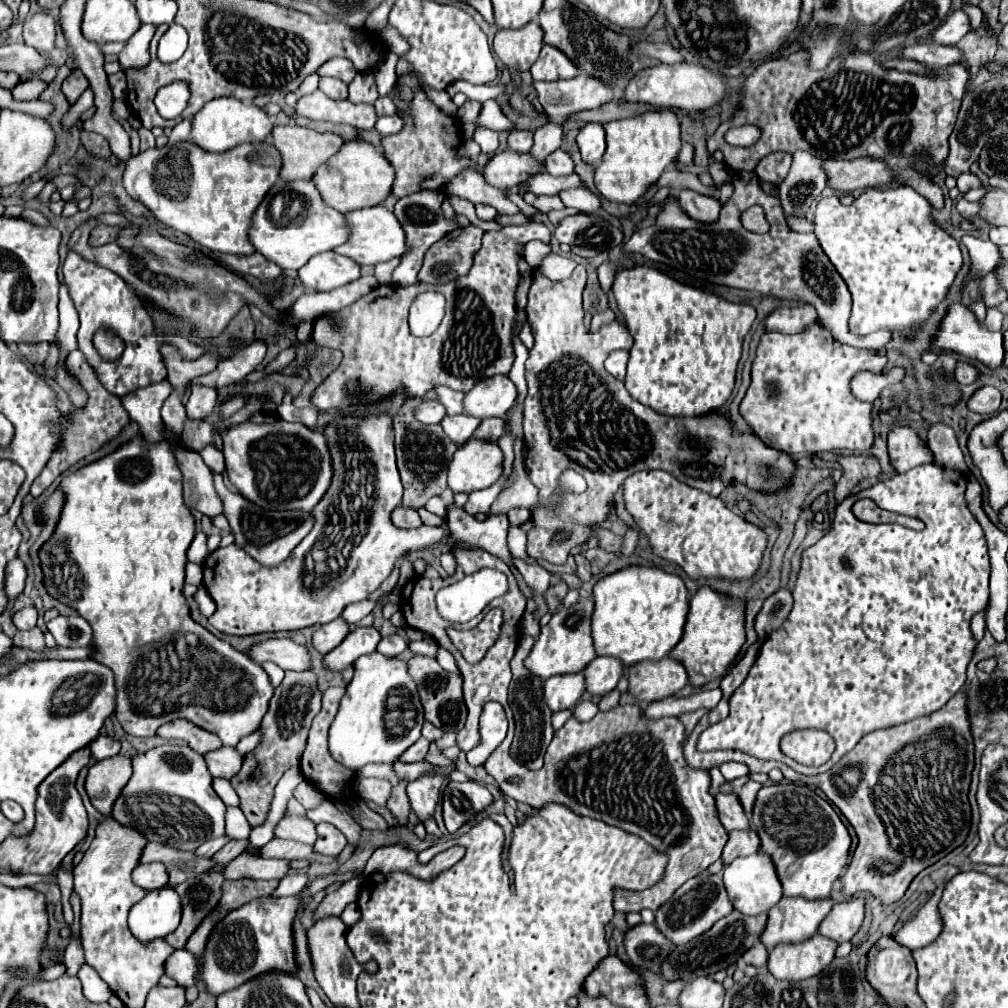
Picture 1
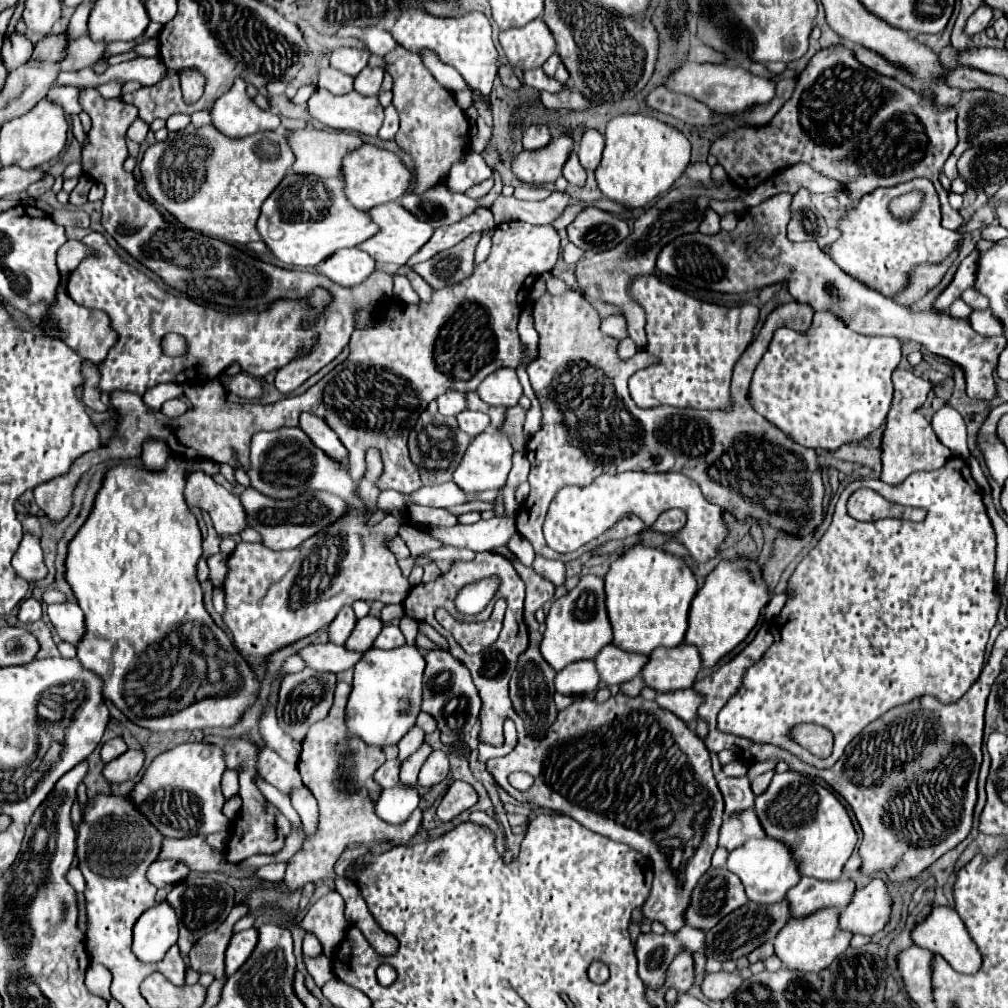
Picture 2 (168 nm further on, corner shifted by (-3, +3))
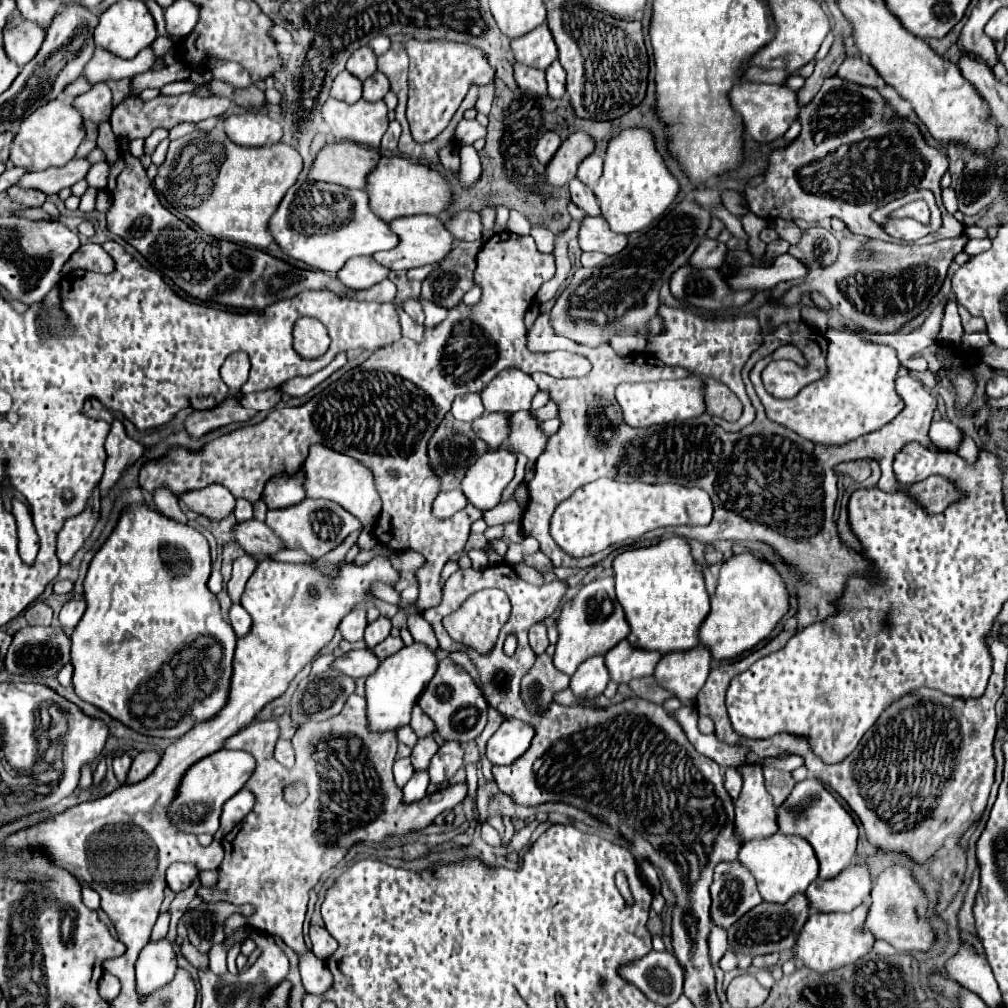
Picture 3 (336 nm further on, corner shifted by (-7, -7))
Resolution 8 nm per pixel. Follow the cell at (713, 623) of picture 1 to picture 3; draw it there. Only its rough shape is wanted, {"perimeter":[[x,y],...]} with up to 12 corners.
{"perimeter":[[721,565],[699,639],[713,659],[765,641],[787,611],[775,567]]}

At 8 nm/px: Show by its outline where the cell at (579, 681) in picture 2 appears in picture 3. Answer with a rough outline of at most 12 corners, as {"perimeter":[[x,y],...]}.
{"perimeter":[[595,655],[571,677],[577,697],[601,695],[609,673],[605,657]]}

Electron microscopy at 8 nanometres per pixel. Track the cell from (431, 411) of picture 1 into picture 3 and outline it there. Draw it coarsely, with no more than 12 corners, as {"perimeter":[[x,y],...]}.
{"perimeter":[[479,393],[457,397],[451,413],[459,421],[483,415]]}

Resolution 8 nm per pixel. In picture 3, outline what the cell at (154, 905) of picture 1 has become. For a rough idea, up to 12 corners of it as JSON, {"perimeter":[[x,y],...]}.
{"perimeter":[[161,939],[137,959],[141,1001],[177,971],[175,949]]}

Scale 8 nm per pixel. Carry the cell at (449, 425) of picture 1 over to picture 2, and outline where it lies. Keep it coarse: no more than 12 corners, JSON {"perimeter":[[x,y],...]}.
{"perimeter":[[461,411],[459,429],[469,437],[483,433],[489,417],[479,411]]}

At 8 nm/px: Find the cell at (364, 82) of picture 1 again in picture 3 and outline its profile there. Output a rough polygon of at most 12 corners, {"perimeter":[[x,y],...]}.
{"perimeter":[[381,71],[363,81],[363,97],[379,101],[389,91]]}

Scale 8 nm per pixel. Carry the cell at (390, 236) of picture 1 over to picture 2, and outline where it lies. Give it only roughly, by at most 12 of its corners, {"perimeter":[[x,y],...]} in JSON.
{"perimeter":[[399,201],[367,211],[379,233],[357,249],[407,265],[433,229]]}

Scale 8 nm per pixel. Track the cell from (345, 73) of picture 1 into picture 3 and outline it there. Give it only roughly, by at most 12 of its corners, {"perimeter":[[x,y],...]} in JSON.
{"perimeter":[[371,47],[357,49],[347,69],[361,81],[377,71]]}

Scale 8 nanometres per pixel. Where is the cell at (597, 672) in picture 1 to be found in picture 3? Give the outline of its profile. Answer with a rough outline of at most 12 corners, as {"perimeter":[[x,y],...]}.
{"perimeter":[[627,639],[605,655],[617,683],[653,675],[659,651],[637,649]]}

